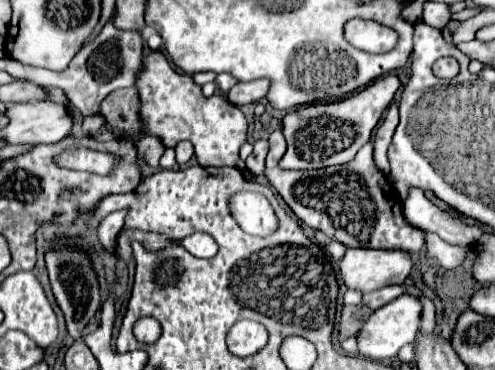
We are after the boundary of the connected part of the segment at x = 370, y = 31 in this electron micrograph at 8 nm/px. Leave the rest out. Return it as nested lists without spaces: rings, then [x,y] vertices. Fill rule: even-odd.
[[[353,19],[345,27],[345,37],[357,49],[377,53],[377,23]]]

